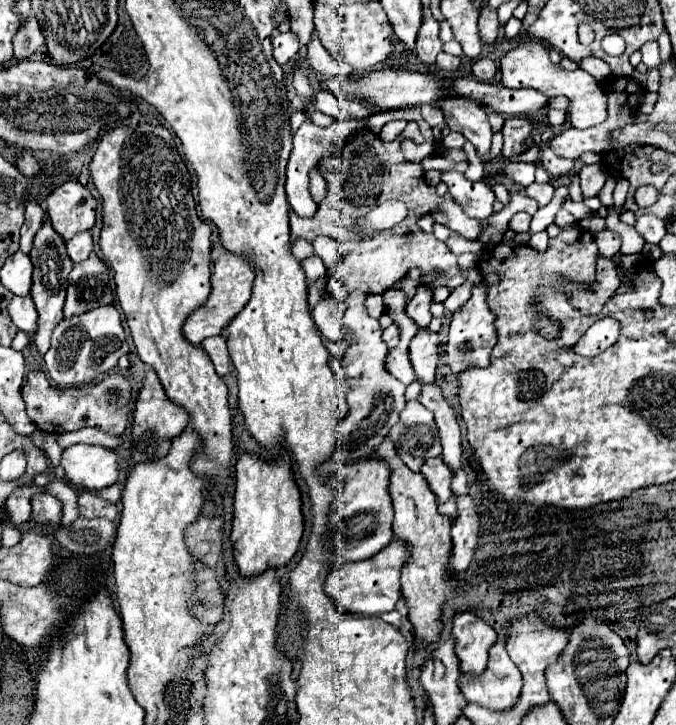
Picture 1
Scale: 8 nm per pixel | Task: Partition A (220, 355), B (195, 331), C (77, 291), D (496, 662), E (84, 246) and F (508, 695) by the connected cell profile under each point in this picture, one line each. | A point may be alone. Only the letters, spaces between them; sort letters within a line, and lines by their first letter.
A
B
C
D F
E

